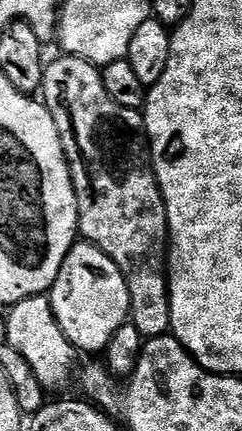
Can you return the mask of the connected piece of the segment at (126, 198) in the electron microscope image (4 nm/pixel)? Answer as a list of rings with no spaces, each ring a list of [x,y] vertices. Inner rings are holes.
[[[58,56],[46,63],[43,72],[42,101],[57,124],[63,151],[71,169],[75,195],[79,205],[79,234],[100,248],[119,265],[131,293],[129,321],[144,340],[161,338],[171,328],[171,301],[167,295],[167,205],[151,166],[149,143],[145,137],[143,115],[138,110],[121,108],[109,92],[105,92],[100,67],[84,58]]]

